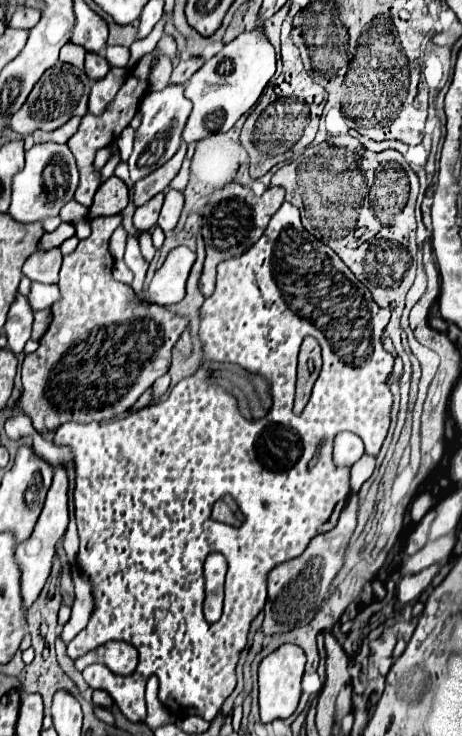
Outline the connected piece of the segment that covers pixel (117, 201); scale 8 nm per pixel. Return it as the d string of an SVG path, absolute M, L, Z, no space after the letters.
M110 177L96 191L94 203L90 207L90 219L100 217L100 215L104 217L104 215L120 213L128 205L128 197L130 197L130 191L126 183L118 177Z

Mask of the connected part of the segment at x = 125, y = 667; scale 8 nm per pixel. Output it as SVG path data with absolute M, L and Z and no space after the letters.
M110 641L74 661L75 667L84 669L92 663L105 664L114 673L130 675L138 663L138 651L124 641Z

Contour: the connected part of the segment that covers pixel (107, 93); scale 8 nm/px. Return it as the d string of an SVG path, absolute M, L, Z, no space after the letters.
M112 67L104 79L94 81L90 91L90 101L88 101L88 113L100 115L100 111L104 111L106 105L116 97L126 77L128 77L128 69Z

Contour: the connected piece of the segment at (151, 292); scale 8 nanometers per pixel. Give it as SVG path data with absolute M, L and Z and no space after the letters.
M176 247L170 251L164 265L156 271L150 287L146 291L134 293L136 301L154 305L174 305L186 295L186 279L194 265L196 255L188 247Z

